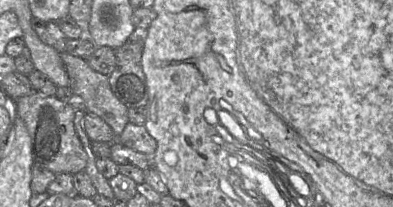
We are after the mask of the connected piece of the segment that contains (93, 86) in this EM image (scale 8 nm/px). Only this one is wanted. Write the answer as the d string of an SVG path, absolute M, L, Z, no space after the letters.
M60 53L72 94L82 98L86 114L104 120L118 137L128 121L128 108L112 92L108 76L94 71L87 60Z

